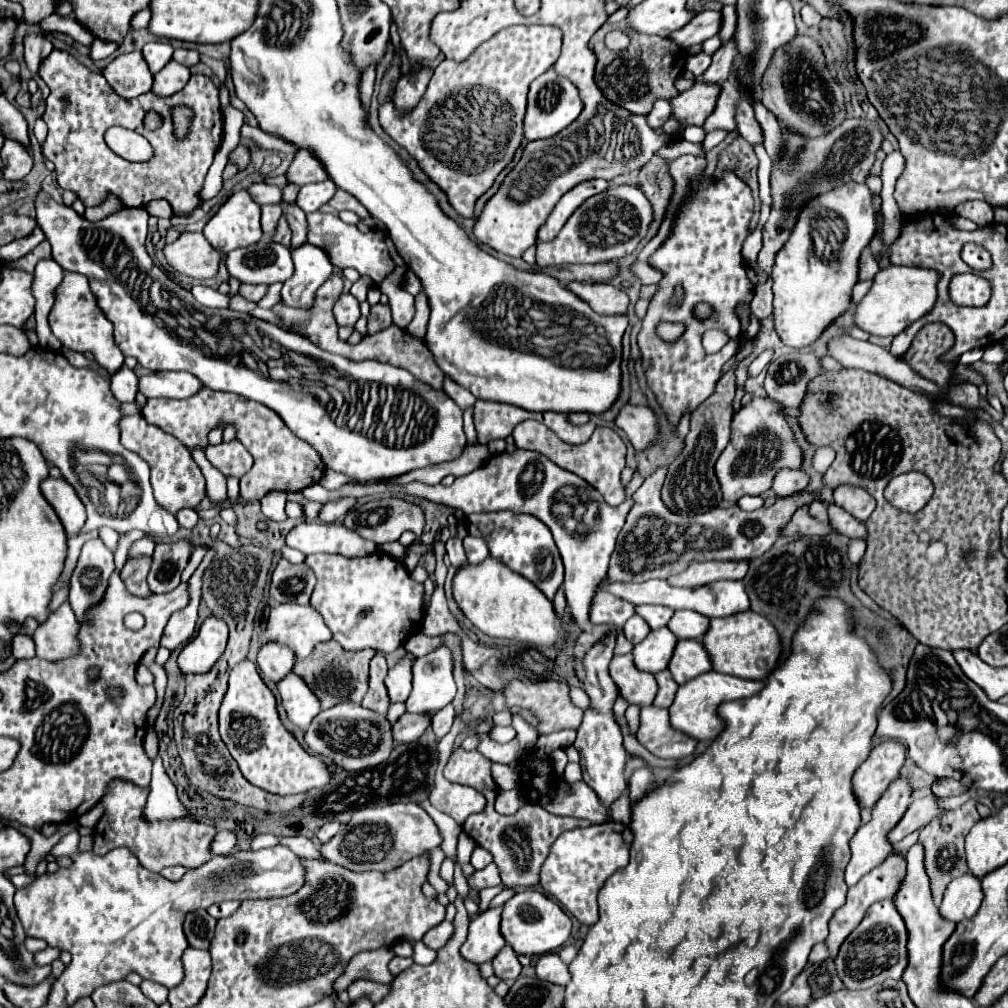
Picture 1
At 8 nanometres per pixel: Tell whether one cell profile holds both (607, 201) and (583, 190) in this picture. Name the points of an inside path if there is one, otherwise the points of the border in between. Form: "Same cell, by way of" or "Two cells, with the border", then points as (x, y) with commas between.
Two cells, with the border (556, 238), (564, 224), (568, 221), (568, 218), (574, 213), (574, 210), (577, 210), (578, 206), (581, 206), (590, 196), (605, 192), (609, 185)

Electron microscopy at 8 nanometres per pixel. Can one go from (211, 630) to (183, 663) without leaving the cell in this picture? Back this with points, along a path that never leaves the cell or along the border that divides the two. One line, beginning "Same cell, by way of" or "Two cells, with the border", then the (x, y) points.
Same cell, by way of (202, 651)

